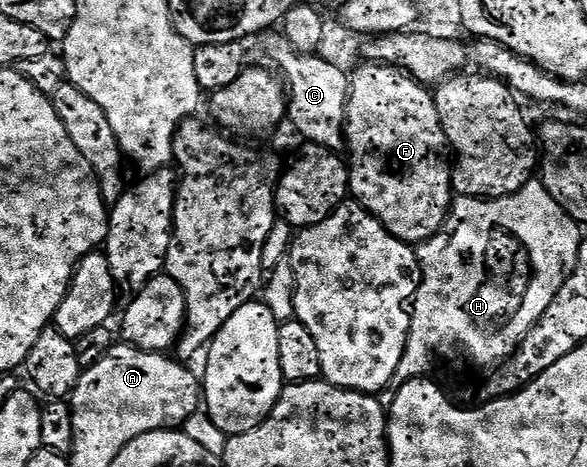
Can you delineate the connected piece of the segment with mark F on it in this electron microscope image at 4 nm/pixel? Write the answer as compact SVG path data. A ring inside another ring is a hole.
M362 63L355 73L349 74L350 98L346 108L346 143L345 148L350 149L348 156L348 168L350 170L350 192L349 196L359 205L363 205L368 212L375 217L393 237L398 237L407 243L421 243L430 237L435 237L446 222L446 216L450 214L452 204L452 161L448 156L448 146L444 127L440 123L440 115L436 111L433 92L427 86L414 80L409 73L395 69L393 65L380 65L377 63Z

